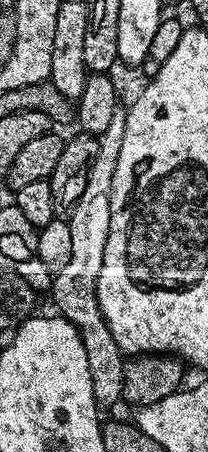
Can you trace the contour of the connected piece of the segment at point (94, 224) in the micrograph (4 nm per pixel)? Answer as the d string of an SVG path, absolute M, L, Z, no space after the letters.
M118 107L107 131L97 137L99 151L95 151L95 159L89 163L87 187L83 187L83 195L74 201L67 217L71 227L71 259L67 259L62 269L56 270L51 290L51 298L57 304L56 312L67 318L81 336L83 351L87 351L87 368L91 370L91 391L101 407L122 400L123 367L126 363L120 347L115 343L115 337L111 335L111 329L99 311L97 299L99 267L103 267L103 247L107 245L111 227L111 183L115 179L115 163L119 163L119 150L123 148L125 114L126 110Z

